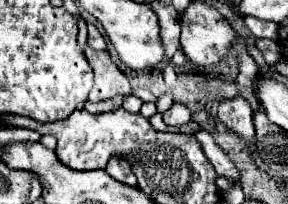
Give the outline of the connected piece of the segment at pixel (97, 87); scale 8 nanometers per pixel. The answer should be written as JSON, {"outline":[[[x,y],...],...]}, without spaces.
{"outline":[[[90,45],[84,47],[84,55],[94,69],[94,87],[88,95],[88,101],[98,103],[104,99],[112,99],[116,95],[128,95],[130,83],[128,77],[116,67],[116,63],[110,59],[108,51],[94,51]]]}

